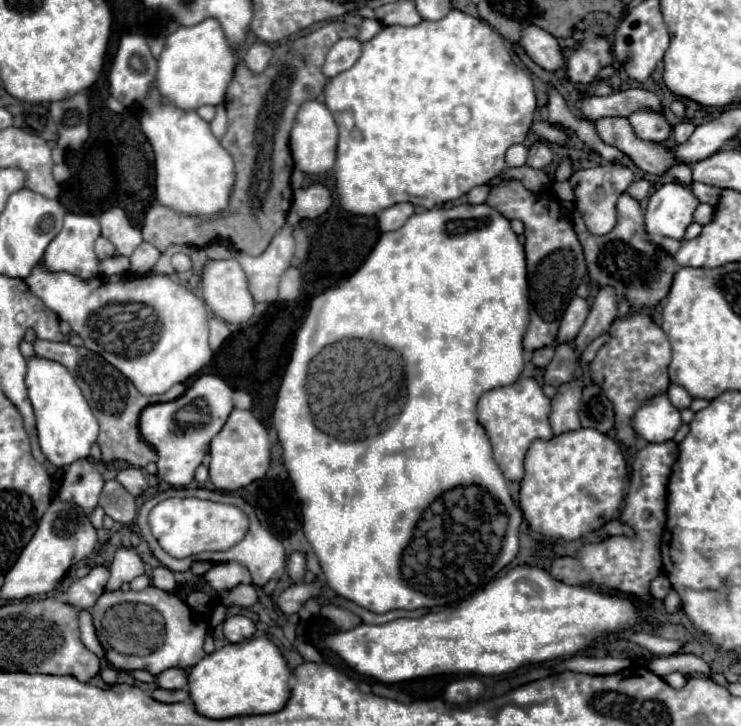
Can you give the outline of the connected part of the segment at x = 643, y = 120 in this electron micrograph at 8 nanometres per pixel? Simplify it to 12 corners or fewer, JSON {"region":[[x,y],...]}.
{"region":[[652,111],[628,117],[636,137],[660,143],[670,123]]}

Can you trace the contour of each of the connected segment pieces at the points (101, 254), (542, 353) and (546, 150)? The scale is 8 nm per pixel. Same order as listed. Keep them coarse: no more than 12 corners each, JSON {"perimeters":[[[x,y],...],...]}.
{"perimeters":[[[106,237],[96,239],[98,259],[114,257],[116,249]],[[552,347],[536,349],[532,363],[546,367],[554,357]],[[536,141],[528,149],[528,167],[544,169],[552,161],[546,141]]]}

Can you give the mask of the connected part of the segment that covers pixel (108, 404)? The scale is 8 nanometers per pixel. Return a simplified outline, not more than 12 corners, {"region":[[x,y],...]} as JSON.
{"region":[[36,339],[38,357],[74,375],[100,423],[104,463],[158,461],[140,435],[146,405],[172,401],[182,383],[146,397],[86,347]]}

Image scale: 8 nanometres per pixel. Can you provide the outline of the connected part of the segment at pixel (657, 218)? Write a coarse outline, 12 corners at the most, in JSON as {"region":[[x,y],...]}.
{"region":[[680,183],[646,207],[648,235],[682,239],[700,205]]}

